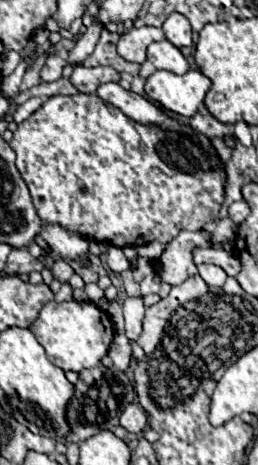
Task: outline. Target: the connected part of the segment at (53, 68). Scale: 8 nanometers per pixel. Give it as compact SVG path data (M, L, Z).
M48 55L42 71L40 71L40 79L42 81L56 81L62 77L62 69L64 69L66 61L58 55Z

